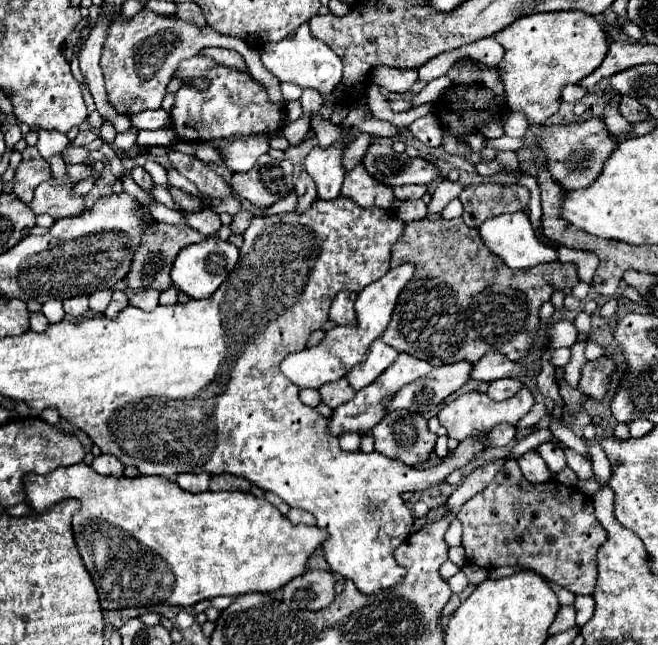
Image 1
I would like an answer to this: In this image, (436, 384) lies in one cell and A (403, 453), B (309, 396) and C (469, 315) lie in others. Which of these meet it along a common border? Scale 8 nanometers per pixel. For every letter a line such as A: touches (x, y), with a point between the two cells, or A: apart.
A: touches (405, 410)
B: apart
C: touches (453, 362)

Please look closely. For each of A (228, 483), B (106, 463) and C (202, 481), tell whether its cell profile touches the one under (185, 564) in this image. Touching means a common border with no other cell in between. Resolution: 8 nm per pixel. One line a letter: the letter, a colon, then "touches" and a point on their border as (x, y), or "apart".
A: touches (228, 490)
B: touches (103, 474)
C: touches (186, 490)

